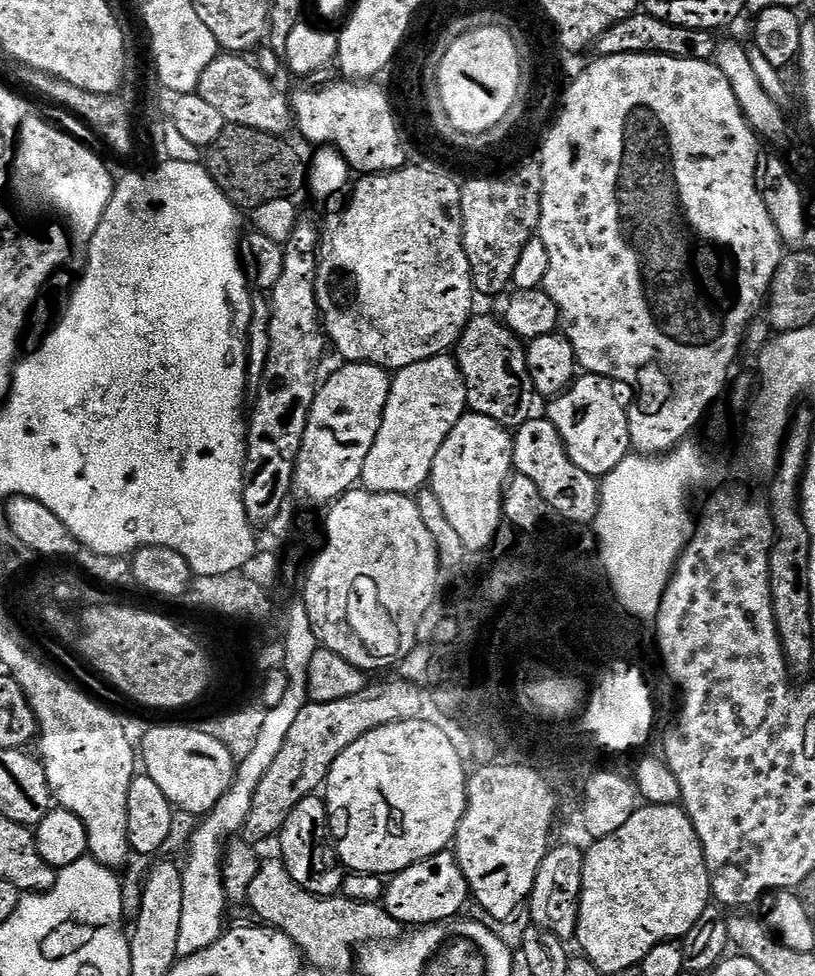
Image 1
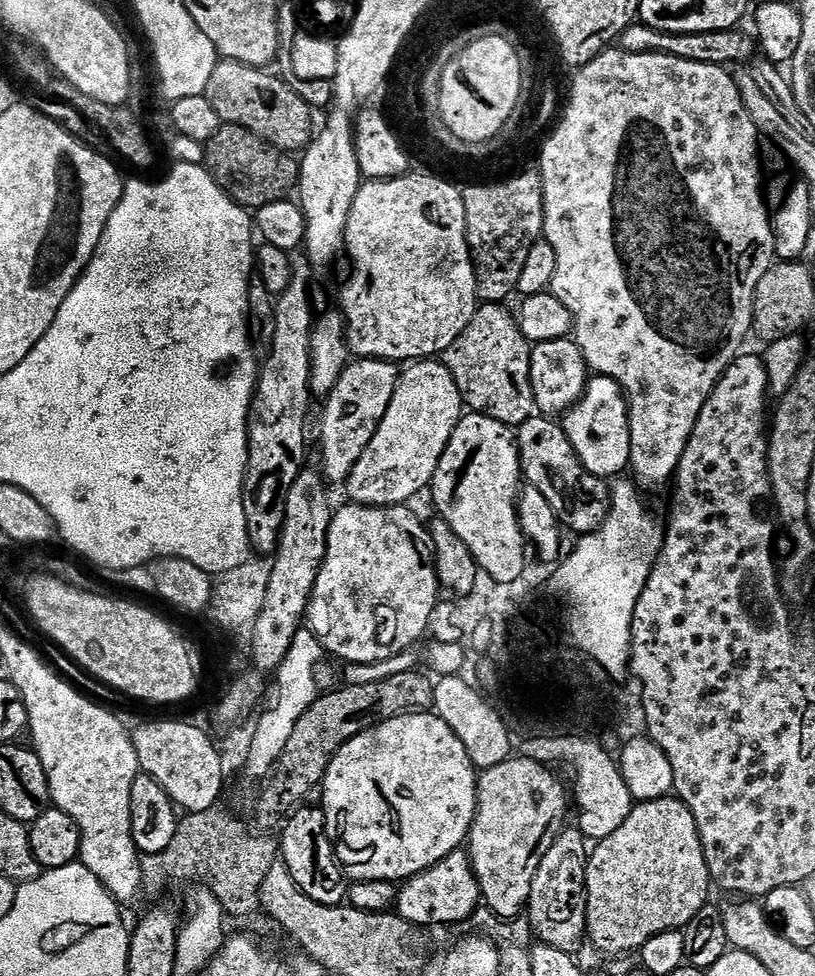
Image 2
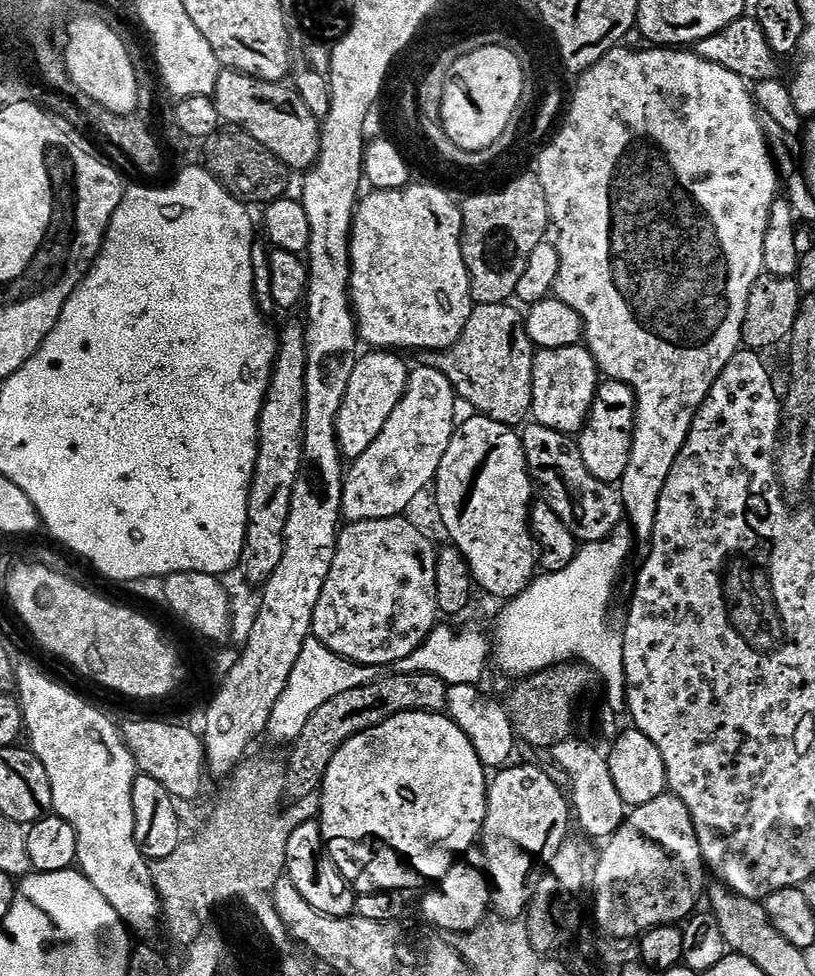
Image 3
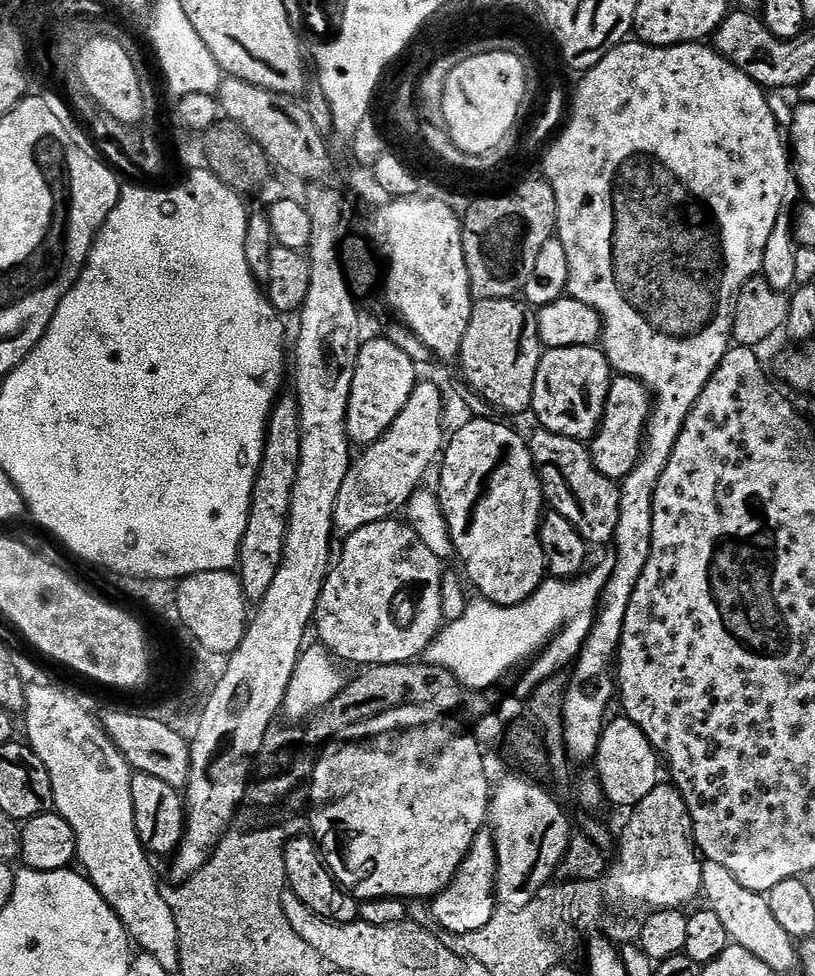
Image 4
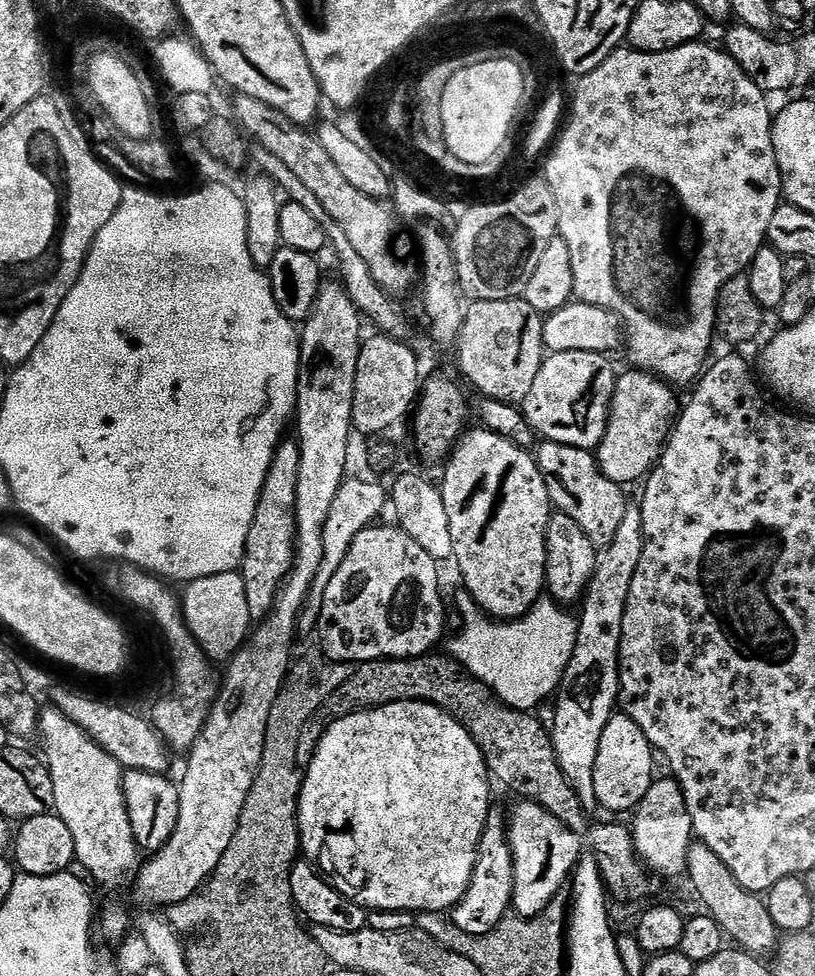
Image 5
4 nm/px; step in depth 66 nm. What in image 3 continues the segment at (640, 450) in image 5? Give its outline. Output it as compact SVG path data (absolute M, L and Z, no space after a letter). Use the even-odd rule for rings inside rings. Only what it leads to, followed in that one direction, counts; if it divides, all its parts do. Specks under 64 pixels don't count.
M605 379L600 387L596 389L596 397L592 403L592 409L588 420L578 433L578 443L582 462L586 462L586 470L594 474L602 482L613 486L619 485L622 474L626 474L626 462L630 462L630 450L632 449L632 427L636 421L636 396L631 388L621 380Z

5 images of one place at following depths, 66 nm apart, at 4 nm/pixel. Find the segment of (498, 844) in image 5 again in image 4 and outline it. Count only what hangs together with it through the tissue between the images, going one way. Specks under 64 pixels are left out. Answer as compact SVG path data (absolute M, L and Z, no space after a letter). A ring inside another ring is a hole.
M485 826L474 838L472 849L460 863L456 877L431 901L430 911L439 927L450 930L450 934L466 935L482 930L497 909L496 839L492 837L491 827Z

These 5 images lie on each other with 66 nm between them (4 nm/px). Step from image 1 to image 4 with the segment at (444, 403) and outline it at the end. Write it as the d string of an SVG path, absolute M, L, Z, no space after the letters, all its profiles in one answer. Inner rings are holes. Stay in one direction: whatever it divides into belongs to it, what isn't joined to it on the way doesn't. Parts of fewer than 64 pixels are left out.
M419 381L411 392L410 401L382 438L369 445L348 469L334 502L332 524L337 537L347 538L364 526L391 519L408 505L413 493L421 487L428 468L445 447L446 431L441 426L443 414L441 390L432 382Z

